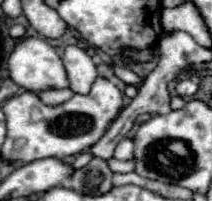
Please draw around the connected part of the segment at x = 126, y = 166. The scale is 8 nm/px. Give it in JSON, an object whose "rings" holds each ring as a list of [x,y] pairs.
{"rings":[[[110,158],[110,160],[108,160],[108,168],[110,168],[112,172],[124,174],[124,172],[132,172],[132,170],[134,170],[134,162],[132,162],[132,160],[120,162],[120,160],[116,160],[116,158]]]}

